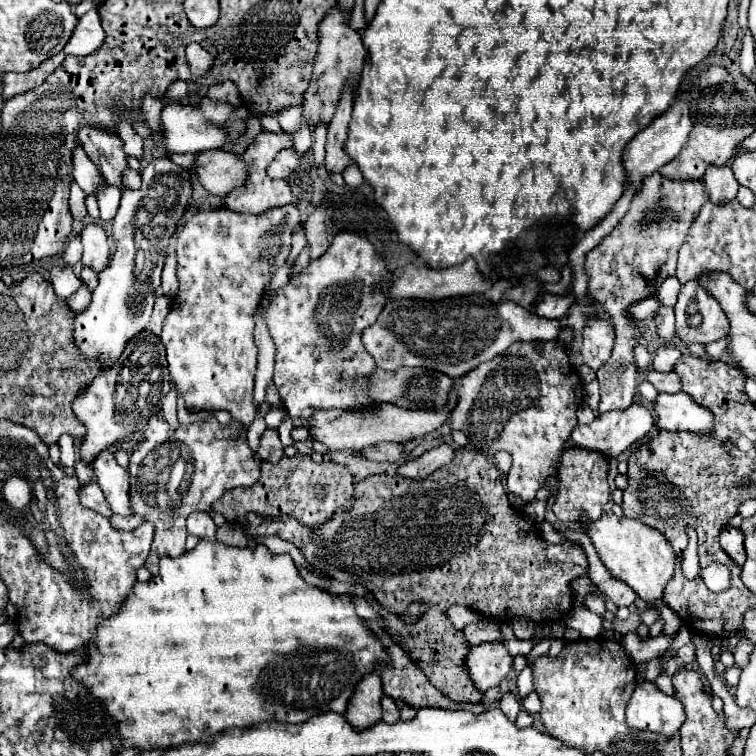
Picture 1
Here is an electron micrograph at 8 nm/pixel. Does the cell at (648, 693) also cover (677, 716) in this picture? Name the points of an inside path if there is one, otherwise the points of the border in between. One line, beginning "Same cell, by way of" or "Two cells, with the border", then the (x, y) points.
Same cell, by way of (664, 702)

